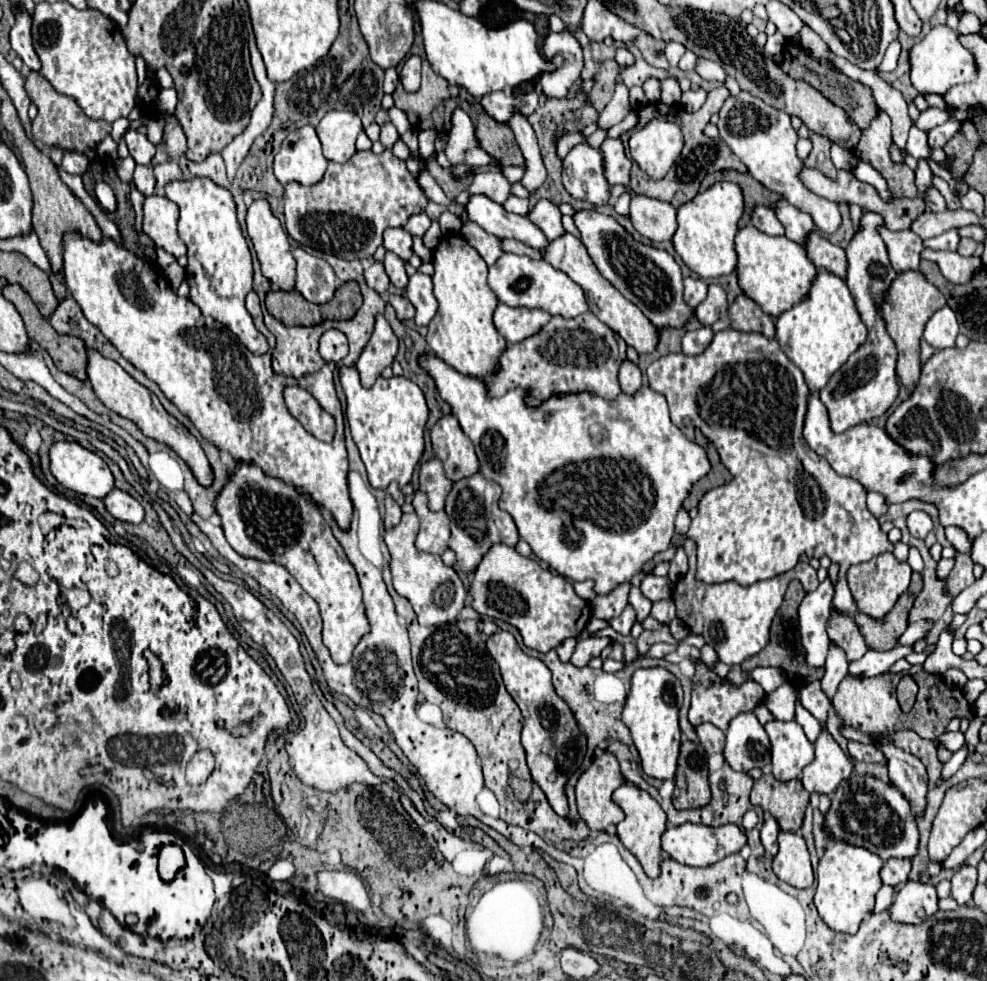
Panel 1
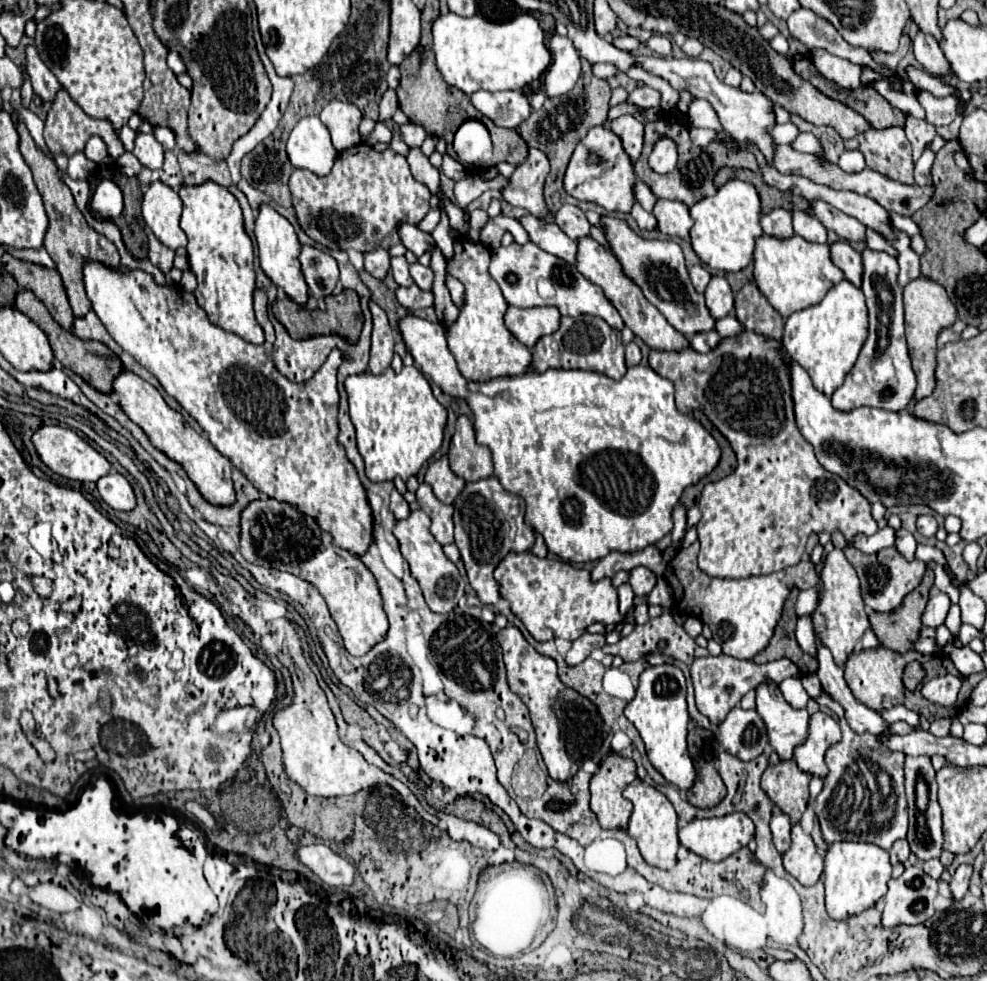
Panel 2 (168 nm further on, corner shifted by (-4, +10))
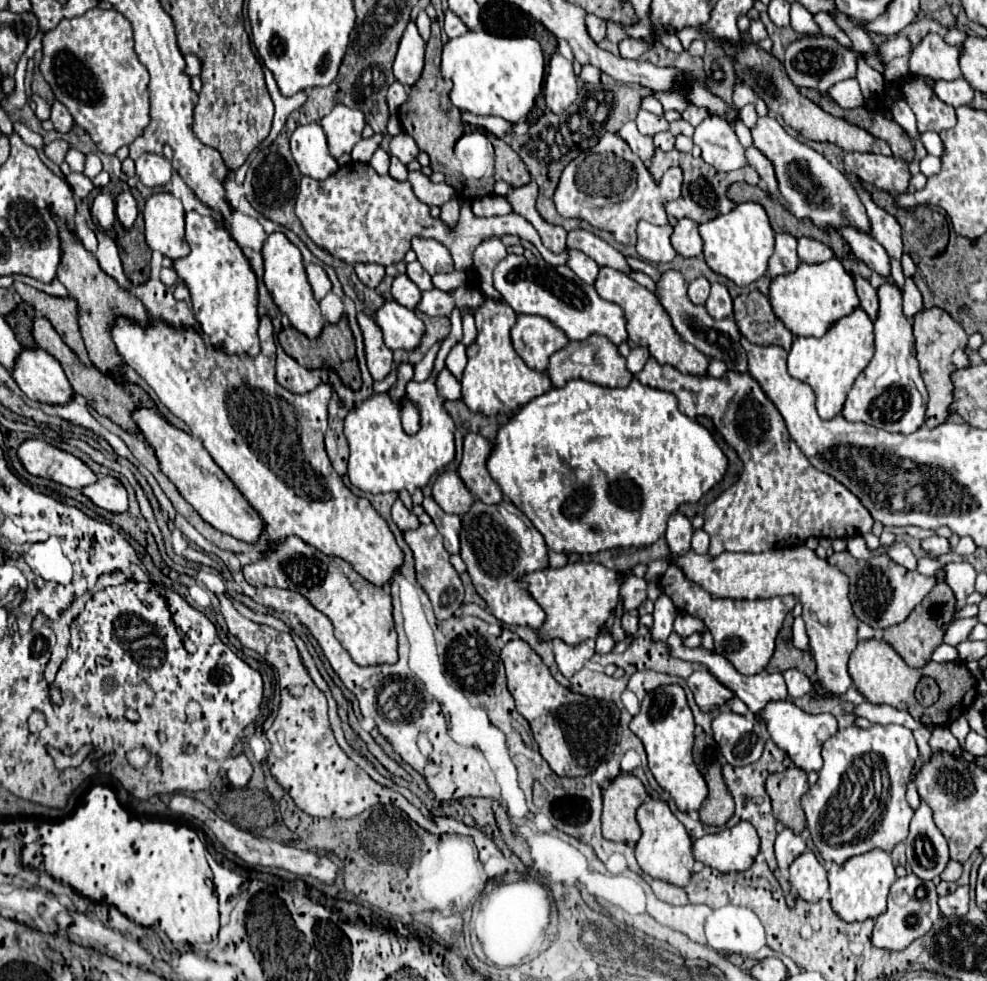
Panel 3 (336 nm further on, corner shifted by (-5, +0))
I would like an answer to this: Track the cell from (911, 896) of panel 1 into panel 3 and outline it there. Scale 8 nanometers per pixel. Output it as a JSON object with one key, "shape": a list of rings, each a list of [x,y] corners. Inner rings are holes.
{"shape":[[[907,873],[905,877],[897,879],[889,891],[889,907],[883,915],[875,919],[873,935],[871,935],[871,945],[877,949],[887,949],[887,951],[901,951],[909,947],[915,939],[923,937],[935,919],[939,917],[939,907],[937,907],[937,891],[933,881],[921,881],[915,873]]]}

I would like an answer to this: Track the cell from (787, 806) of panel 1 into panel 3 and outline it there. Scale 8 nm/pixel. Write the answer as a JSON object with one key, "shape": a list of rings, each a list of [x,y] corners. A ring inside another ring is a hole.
{"shape":[[[787,767],[767,777],[767,793],[773,803],[773,815],[793,833],[805,829],[805,815],[801,809],[801,797],[809,791],[807,773],[799,767]]]}

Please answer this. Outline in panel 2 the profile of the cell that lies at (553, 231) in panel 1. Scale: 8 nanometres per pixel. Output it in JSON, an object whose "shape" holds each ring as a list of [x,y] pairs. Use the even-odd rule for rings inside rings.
{"shape":[[[562,205],[554,213],[554,221],[570,239],[584,237],[584,235],[588,235],[588,229],[590,229],[588,219],[584,217],[582,209],[576,205]]]}

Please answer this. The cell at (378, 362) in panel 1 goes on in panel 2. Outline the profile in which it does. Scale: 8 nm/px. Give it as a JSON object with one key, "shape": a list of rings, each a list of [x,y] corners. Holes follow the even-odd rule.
{"shape":[[[370,301],[370,311],[374,317],[374,329],[372,329],[372,351],[368,369],[374,375],[380,375],[390,365],[394,355],[394,331],[388,323],[386,311],[378,307],[374,301]]]}

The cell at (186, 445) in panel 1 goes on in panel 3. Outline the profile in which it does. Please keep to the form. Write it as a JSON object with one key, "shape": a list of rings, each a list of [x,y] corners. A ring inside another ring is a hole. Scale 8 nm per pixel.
{"shape":[[[137,409],[133,413],[135,423],[143,431],[145,439],[155,447],[157,459],[161,463],[161,471],[173,481],[183,499],[193,505],[193,509],[217,531],[227,533],[245,543],[257,543],[263,531],[261,515],[249,505],[249,501],[241,495],[241,491],[229,481],[229,477],[221,471],[221,467],[207,453],[203,443],[189,433],[169,425],[155,409]]]}

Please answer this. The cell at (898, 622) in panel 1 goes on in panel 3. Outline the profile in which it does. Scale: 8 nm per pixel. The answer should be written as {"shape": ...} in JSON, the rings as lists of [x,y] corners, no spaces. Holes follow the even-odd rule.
{"shape":[[[937,583],[921,601],[921,605],[913,609],[913,613],[909,615],[909,621],[905,621],[905,625],[897,625],[897,631],[895,627],[885,629],[883,639],[889,641],[889,645],[893,645],[897,653],[901,653],[901,657],[909,667],[925,667],[931,661],[933,651],[943,643],[945,629],[955,621],[955,611],[957,611],[957,599],[953,591],[945,583]]]}

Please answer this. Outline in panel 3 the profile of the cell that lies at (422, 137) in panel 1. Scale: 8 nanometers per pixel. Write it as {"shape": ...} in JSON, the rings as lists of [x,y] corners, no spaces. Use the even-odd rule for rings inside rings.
{"shape":[[[399,133],[395,137],[391,137],[391,155],[397,157],[401,163],[409,163],[415,159],[415,155],[419,153],[415,141],[407,135],[407,133]]]}

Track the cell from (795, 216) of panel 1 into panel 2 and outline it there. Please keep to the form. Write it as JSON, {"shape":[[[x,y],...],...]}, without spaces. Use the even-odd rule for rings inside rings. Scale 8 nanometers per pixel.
{"shape":[[[792,211],[794,217],[794,233],[800,235],[806,241],[814,241],[814,243],[826,243],[826,227],[812,217],[806,211]]]}

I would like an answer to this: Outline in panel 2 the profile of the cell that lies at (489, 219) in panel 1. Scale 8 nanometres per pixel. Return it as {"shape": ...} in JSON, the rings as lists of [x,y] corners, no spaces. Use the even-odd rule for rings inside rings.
{"shape":[[[532,213],[518,217],[518,221],[526,229],[526,233],[530,235],[530,241],[534,241],[540,249],[544,249],[544,251],[568,261],[568,263],[574,263],[576,243],[572,239],[568,239],[556,223],[548,223],[544,219],[538,219]]]}

